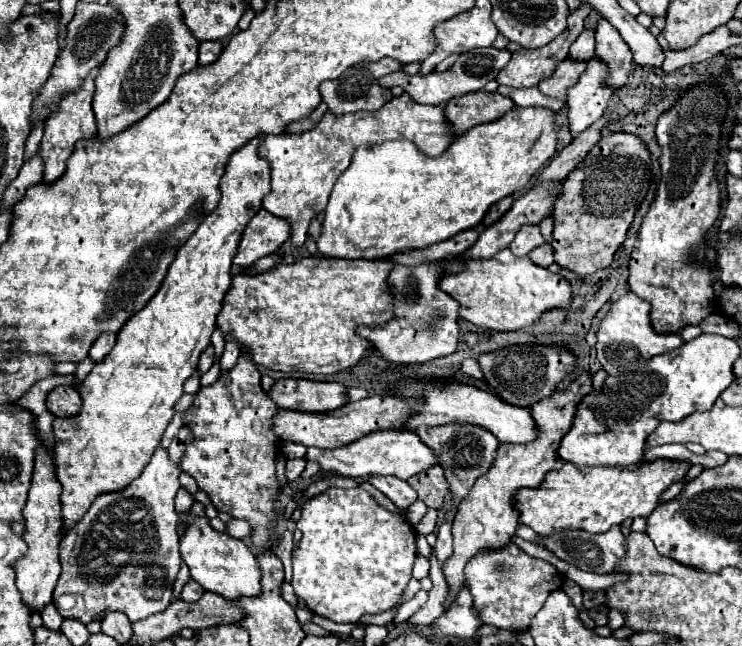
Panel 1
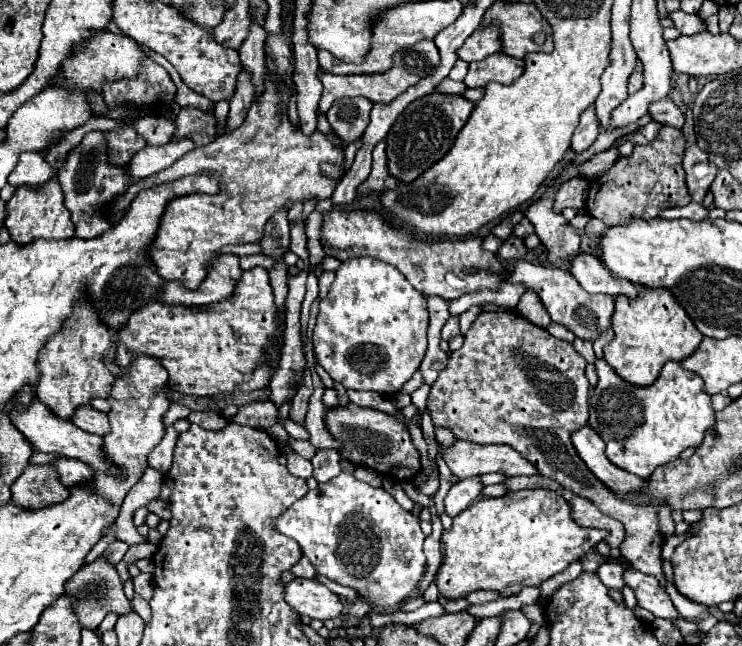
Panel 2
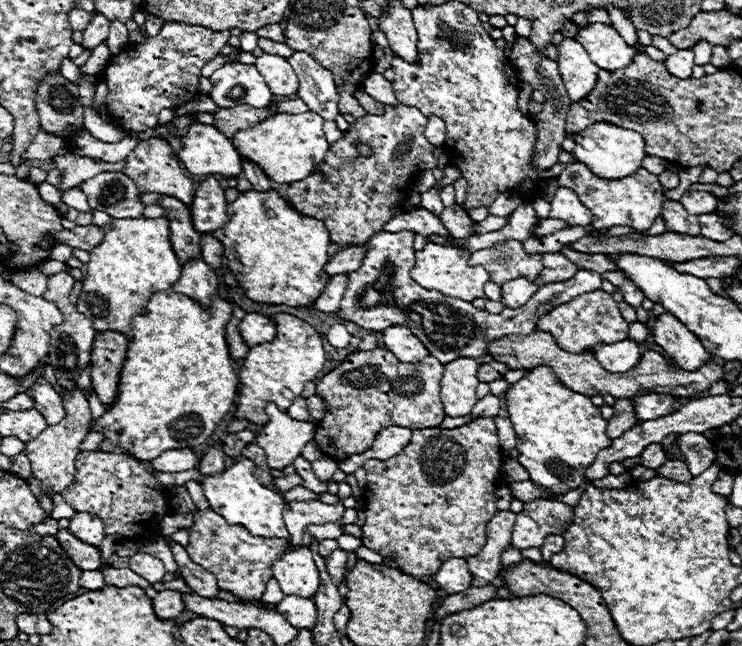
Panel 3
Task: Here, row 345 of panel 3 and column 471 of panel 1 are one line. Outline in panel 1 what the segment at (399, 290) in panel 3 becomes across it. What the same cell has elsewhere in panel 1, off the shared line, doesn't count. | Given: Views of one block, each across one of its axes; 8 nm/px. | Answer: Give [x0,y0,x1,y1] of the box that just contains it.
[414,424,498,510]

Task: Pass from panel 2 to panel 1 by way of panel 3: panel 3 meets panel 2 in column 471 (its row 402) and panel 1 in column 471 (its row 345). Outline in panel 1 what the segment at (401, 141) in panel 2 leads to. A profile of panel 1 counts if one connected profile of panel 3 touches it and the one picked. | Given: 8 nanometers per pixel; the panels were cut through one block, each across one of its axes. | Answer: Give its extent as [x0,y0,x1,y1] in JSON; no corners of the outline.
[446,92,514,136]

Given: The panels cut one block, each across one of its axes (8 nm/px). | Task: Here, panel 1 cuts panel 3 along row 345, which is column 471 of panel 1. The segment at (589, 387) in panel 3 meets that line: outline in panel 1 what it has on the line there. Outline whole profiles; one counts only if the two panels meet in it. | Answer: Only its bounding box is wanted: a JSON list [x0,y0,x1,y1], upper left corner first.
[444,370,592,608]

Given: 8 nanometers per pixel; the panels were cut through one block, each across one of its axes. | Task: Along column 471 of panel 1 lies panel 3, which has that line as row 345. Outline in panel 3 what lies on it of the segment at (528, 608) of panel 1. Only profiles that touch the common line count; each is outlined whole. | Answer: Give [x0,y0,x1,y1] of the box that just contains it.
[538,290,628,352]

